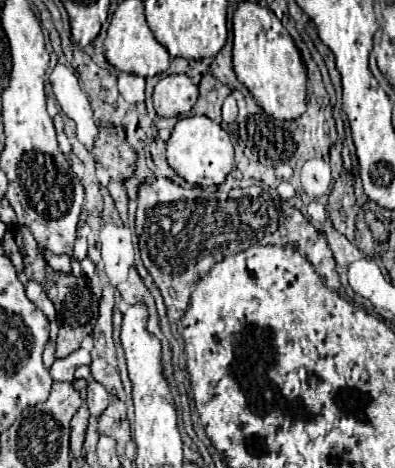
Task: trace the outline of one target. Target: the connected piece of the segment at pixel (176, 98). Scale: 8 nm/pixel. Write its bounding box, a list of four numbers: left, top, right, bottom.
[153,74,197,118]

